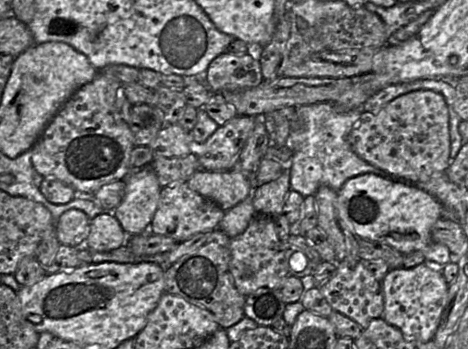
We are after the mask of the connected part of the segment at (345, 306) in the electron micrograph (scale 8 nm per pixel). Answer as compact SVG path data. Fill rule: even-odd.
M363 260L359 261L355 267L350 267L347 263L337 262L337 269L334 275L319 287L334 311L351 318L363 330L369 326L373 319L382 318L384 310L382 284L367 269Z

